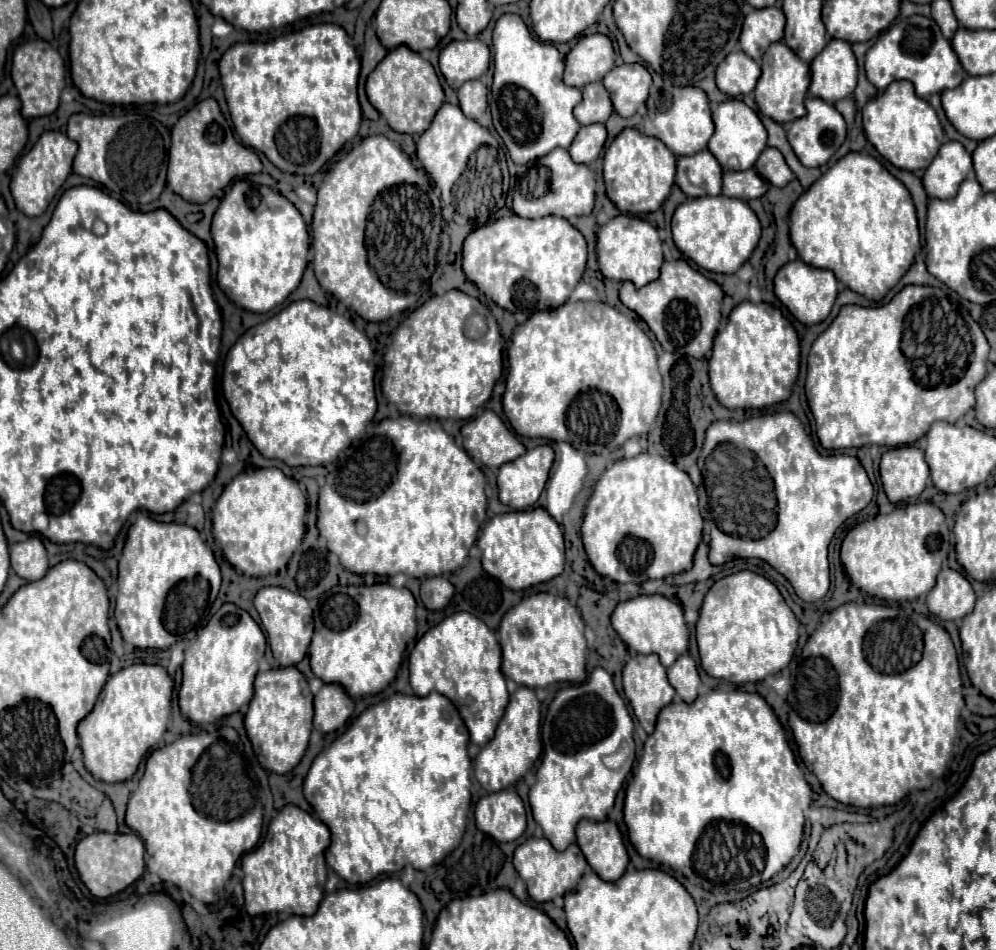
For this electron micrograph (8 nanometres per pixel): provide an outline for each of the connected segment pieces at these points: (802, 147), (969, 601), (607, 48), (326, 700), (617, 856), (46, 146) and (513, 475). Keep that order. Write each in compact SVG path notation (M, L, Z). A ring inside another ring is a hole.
M808 97L804 101L806 105L806 115L792 121L790 129L788 129L788 143L792 145L796 157L800 159L802 165L808 167L820 167L826 165L828 159L838 151L838 147L844 143L846 139L846 123L842 119L842 115L834 109L834 105L818 99L818 97Z
M944 567L938 573L938 581L934 589L928 593L926 605L928 605L928 611L938 619L958 621L964 615L972 613L974 601L976 601L976 595L968 579L962 577L958 571Z
M586 35L576 41L564 59L564 83L584 87L602 77L614 67L614 47L606 35Z
M322 685L314 697L314 729L332 733L346 725L354 711L352 699L340 685Z
M612 819L594 823L580 821L576 827L576 843L580 845L588 865L604 881L618 881L628 865L628 853L622 835Z
M46 131L40 135L36 145L20 157L16 165L16 173L10 183L10 191L14 197L16 207L26 215L26 217L38 217L46 211L50 201L54 199L56 191L62 187L66 177L72 171L72 161L78 151L78 145L66 137L62 131Z
M538 445L532 451L526 451L522 457L504 463L498 471L500 501L512 509L532 507L544 491L552 461L552 447Z

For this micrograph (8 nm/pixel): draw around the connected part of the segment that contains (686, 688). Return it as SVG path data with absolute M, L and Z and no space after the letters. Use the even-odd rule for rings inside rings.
M690 655L678 657L676 663L668 667L668 681L686 703L692 703L698 697L700 687L700 677L694 659Z

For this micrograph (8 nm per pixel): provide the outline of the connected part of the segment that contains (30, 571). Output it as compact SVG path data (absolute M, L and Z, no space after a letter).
M30 537L28 541L10 545L10 565L18 577L26 581L38 581L48 571L48 557L42 541Z

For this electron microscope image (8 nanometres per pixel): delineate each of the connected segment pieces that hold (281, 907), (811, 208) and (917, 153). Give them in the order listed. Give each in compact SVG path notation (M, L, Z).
M286 805L270 823L264 841L242 857L244 899L248 915L292 913L314 915L326 883L324 851L330 845L328 827L296 805Z
M864 153L838 159L790 211L790 241L798 257L816 269L828 269L848 289L880 301L910 269L920 249L912 197L880 161Z
M894 81L884 93L870 99L862 109L862 121L866 139L898 169L926 169L936 157L940 145L946 141L934 109L914 93L914 85L910 81Z

